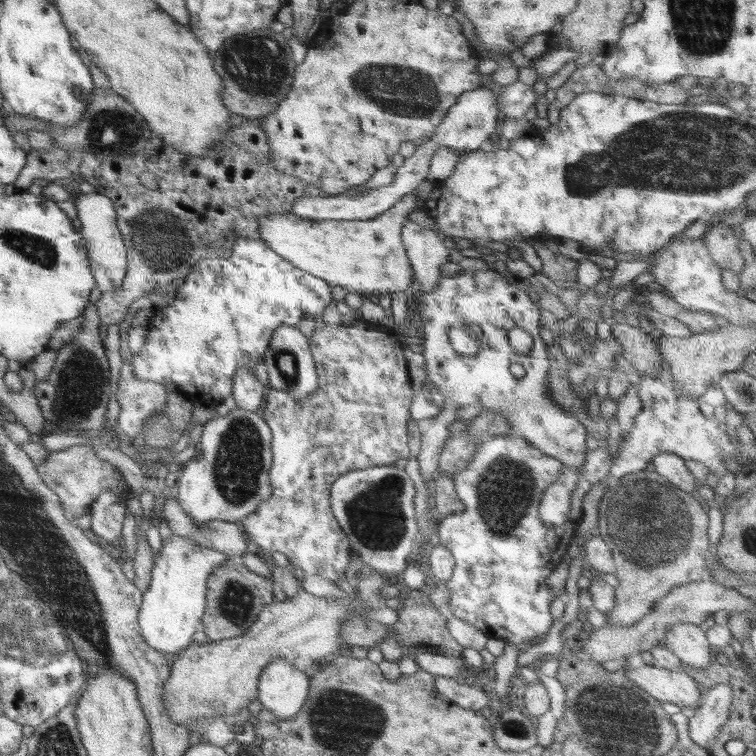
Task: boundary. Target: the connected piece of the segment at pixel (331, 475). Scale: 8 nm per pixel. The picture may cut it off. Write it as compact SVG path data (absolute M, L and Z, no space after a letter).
M356 320L351 326L326 326L319 324L314 330L314 334L309 338L310 350L314 361L316 361L316 370L318 373L318 390L312 396L306 396L305 400L296 402L290 398L284 391L272 389L267 395L266 408L262 412L262 419L271 431L271 454L273 457L272 466L269 473L272 493L270 499L262 502L256 512L250 516L242 518L238 523L244 532L248 533L250 540L260 547L260 551L267 550L269 553L280 552L288 557L292 563L290 566L302 568L304 574L319 574L322 578L328 579L334 584L338 584L339 579L346 578L345 570L350 562L350 542L346 533L342 531L336 517L331 511L331 485L341 476L348 472L372 468L380 465L394 465L397 460L408 459L411 452L408 448L408 422L410 422L410 404L414 398L412 393L412 384L406 359L404 359L404 345L400 343L397 335L393 332L380 332L380 330L370 330L363 320Z

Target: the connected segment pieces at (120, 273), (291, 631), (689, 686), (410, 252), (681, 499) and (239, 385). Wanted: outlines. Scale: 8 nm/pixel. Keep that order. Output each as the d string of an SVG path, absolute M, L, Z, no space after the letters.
M80 193L75 196L73 203L76 205L78 218L82 223L80 231L82 231L84 243L86 243L95 288L100 289L102 293L114 292L114 290L120 288L125 278L128 258L126 256L126 245L117 227L117 214L113 200L102 193Z
M300 588L294 597L267 604L246 634L231 639L211 641L204 645L196 645L192 642L188 648L172 659L171 673L163 686L162 700L170 720L174 724L188 727L190 722L199 722L202 718L236 717L240 709L248 707L259 696L258 680L263 668L274 660L286 660L294 668L304 672L312 664L316 664L316 661L325 662L331 659L334 652L342 648L340 626L352 616L361 617L360 613L348 603L334 597L318 597Z
M645 664L639 668L629 666L621 672L661 704L672 703L680 708L695 709L704 698L705 692L700 691L694 677L682 670L674 671L657 664Z
M410 220L402 225L401 239L421 292L434 292L443 278L440 266L450 262L449 248L436 232Z
M645 469L620 479L611 478L609 490L598 504L597 534L609 546L617 565L616 606L606 613L608 627L628 627L648 614L654 604L677 586L700 581L708 572L708 515L690 493L683 492L654 470Z
M238 368L232 378L232 394L238 408L256 413L262 408L266 386L256 379L253 370Z

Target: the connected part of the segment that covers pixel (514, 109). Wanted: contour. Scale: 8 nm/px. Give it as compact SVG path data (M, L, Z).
M519 81L503 86L500 94L496 95L498 110L506 116L506 119L524 116L535 102L534 86Z

